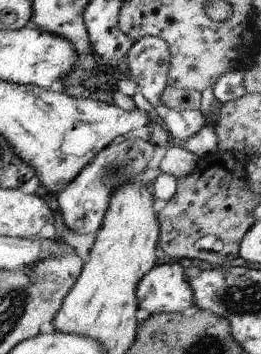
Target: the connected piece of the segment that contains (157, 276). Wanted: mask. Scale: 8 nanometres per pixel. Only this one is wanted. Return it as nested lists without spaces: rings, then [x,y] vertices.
[[[178,263],[154,265],[135,286],[136,305],[149,314],[181,313],[194,304],[192,293]]]

